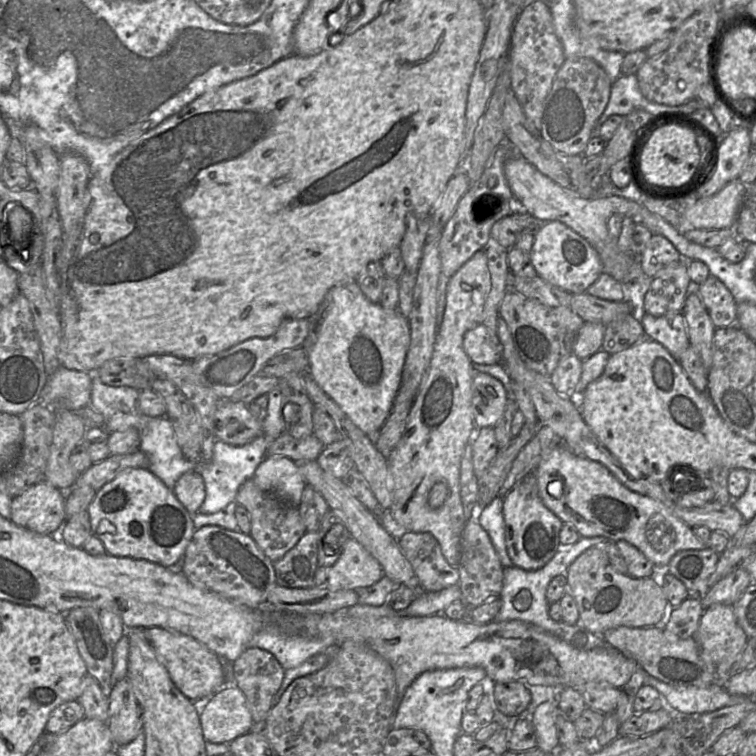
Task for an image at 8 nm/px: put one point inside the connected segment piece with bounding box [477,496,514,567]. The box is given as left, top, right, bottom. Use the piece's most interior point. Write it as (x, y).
(491, 518)

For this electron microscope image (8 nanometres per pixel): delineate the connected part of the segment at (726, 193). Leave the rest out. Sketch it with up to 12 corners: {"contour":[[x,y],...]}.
{"contour":[[735,179],[685,204],[685,231],[734,229],[746,197]]}

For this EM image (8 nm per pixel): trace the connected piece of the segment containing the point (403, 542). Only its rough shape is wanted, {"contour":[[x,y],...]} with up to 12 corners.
{"contour":[[406,532],[399,547],[423,590],[459,583],[457,567],[428,532]]}

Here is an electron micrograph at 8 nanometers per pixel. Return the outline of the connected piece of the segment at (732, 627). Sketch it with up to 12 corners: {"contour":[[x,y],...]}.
{"contour":[[734,605],[705,609],[694,639],[706,663],[738,656],[748,637]]}

